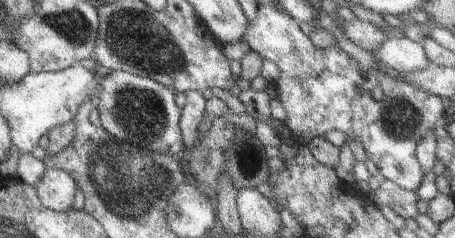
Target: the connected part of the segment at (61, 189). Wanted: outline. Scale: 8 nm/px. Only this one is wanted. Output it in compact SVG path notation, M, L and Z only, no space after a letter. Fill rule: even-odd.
M46 169L41 178L33 184L39 202L53 212L71 208L76 184L63 170Z

